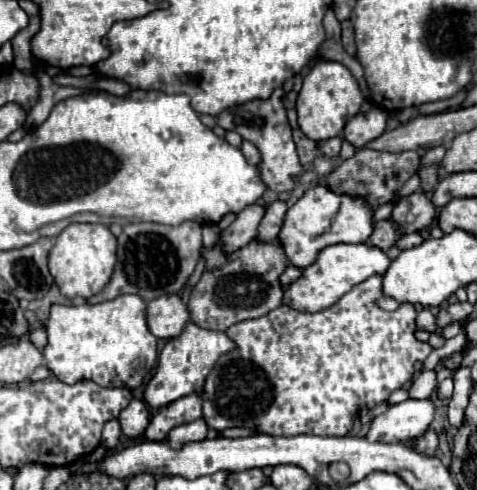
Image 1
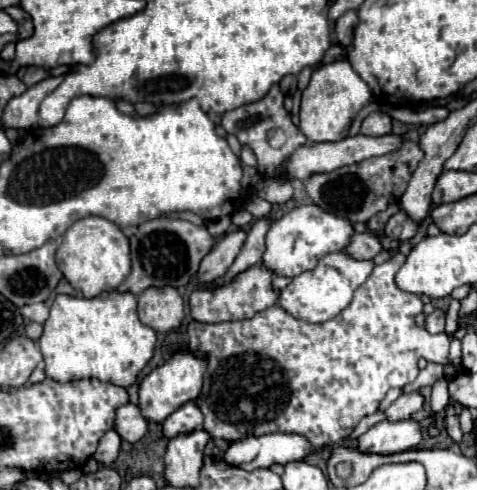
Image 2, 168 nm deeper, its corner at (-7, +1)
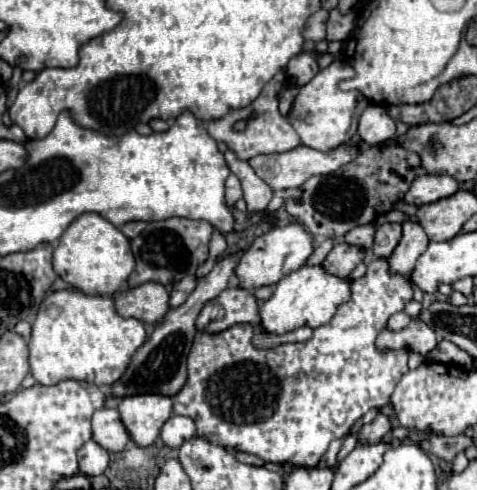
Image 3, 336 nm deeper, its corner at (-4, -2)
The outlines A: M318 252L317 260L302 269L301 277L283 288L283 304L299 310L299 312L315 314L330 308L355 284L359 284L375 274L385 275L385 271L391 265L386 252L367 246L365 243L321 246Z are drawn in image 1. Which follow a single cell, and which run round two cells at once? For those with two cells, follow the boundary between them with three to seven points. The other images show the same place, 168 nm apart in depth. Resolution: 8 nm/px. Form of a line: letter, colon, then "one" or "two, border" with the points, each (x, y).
A: one

